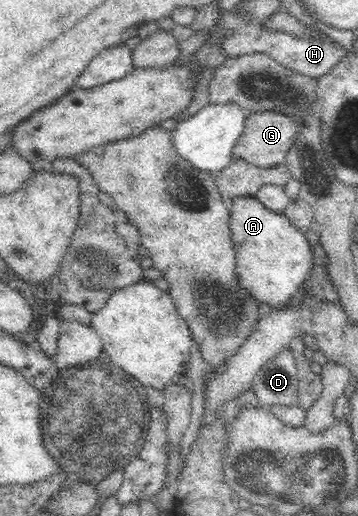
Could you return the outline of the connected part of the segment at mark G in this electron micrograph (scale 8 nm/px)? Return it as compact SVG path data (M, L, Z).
M276 109L252 112L246 119L244 132L234 147L233 156L242 158L258 167L272 167L285 162L290 150L296 145L296 139L301 133L310 128L302 114L288 114Z

